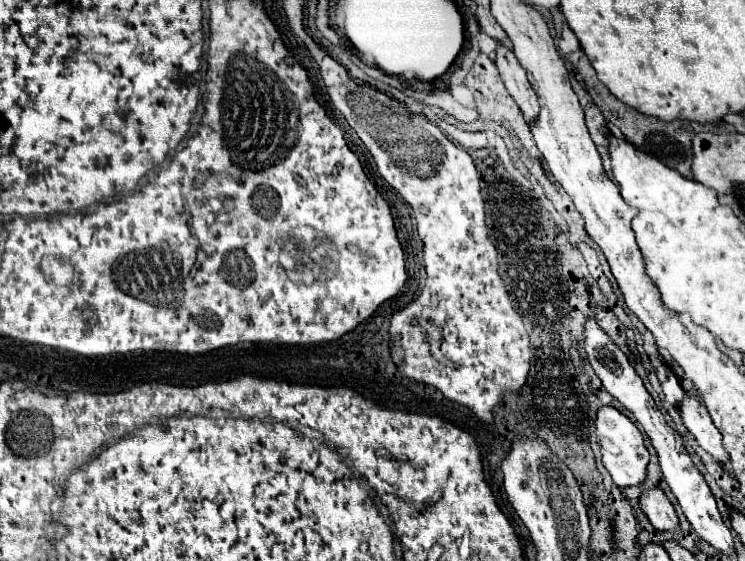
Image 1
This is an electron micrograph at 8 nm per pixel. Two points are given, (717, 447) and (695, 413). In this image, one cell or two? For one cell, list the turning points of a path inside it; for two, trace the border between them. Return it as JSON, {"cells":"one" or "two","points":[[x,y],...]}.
{"cells":"one","points":[[697,430]]}

